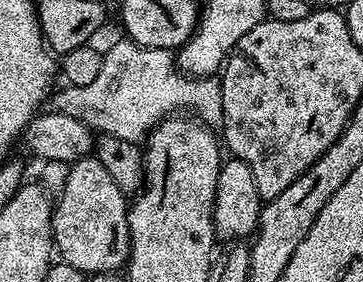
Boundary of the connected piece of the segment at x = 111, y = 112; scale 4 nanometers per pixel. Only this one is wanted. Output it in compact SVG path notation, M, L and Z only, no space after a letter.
M120 38L109 49L104 49L99 74L95 82L87 86L62 87L62 92L53 96L52 111L62 112L71 118L79 118L93 129L94 133L103 136L123 138L127 142L141 142L153 131L153 127L162 120L184 110L196 119L210 126L219 126L223 122L223 98L221 97L220 79L213 76L186 76L177 66L174 53L168 48L148 48L139 46L134 40Z

